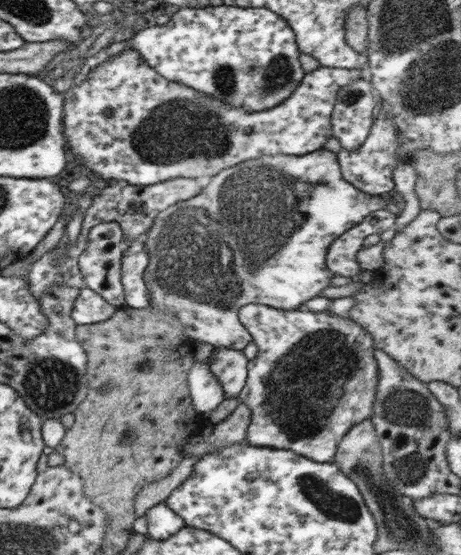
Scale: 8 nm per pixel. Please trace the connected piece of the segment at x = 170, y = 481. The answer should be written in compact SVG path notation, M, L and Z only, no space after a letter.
M187 457L174 471L170 471L164 479L148 483L141 491L138 491L134 499L134 511L137 518L144 516L150 507L165 501L170 492L193 472L192 469L198 461L198 457Z

